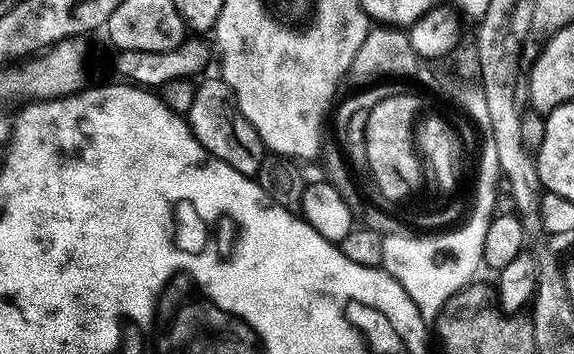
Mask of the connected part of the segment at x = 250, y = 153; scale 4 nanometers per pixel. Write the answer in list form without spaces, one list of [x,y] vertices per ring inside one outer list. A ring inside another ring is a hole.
[[[215,78],[197,87],[195,101],[188,113],[188,123],[204,150],[228,162],[232,170],[240,170],[240,174],[245,176],[257,177],[260,166],[268,155],[268,149],[262,143],[260,134],[256,134],[248,118],[244,118],[244,114],[239,110],[234,92],[226,85],[225,80]]]

